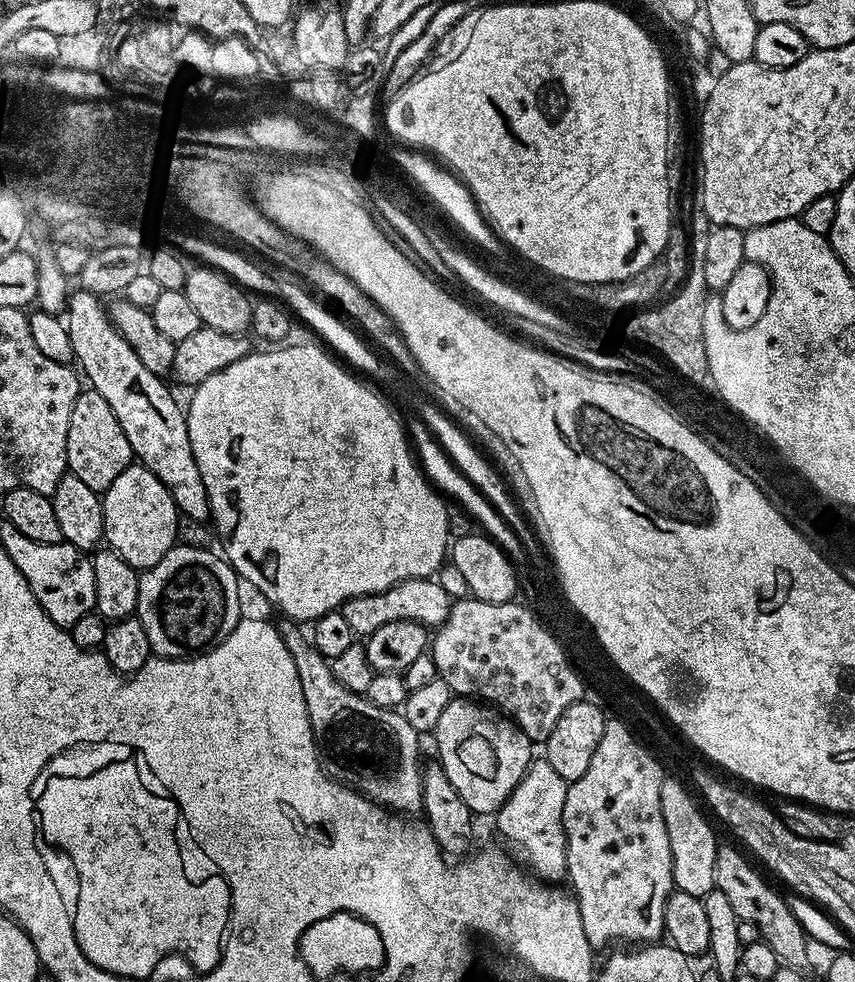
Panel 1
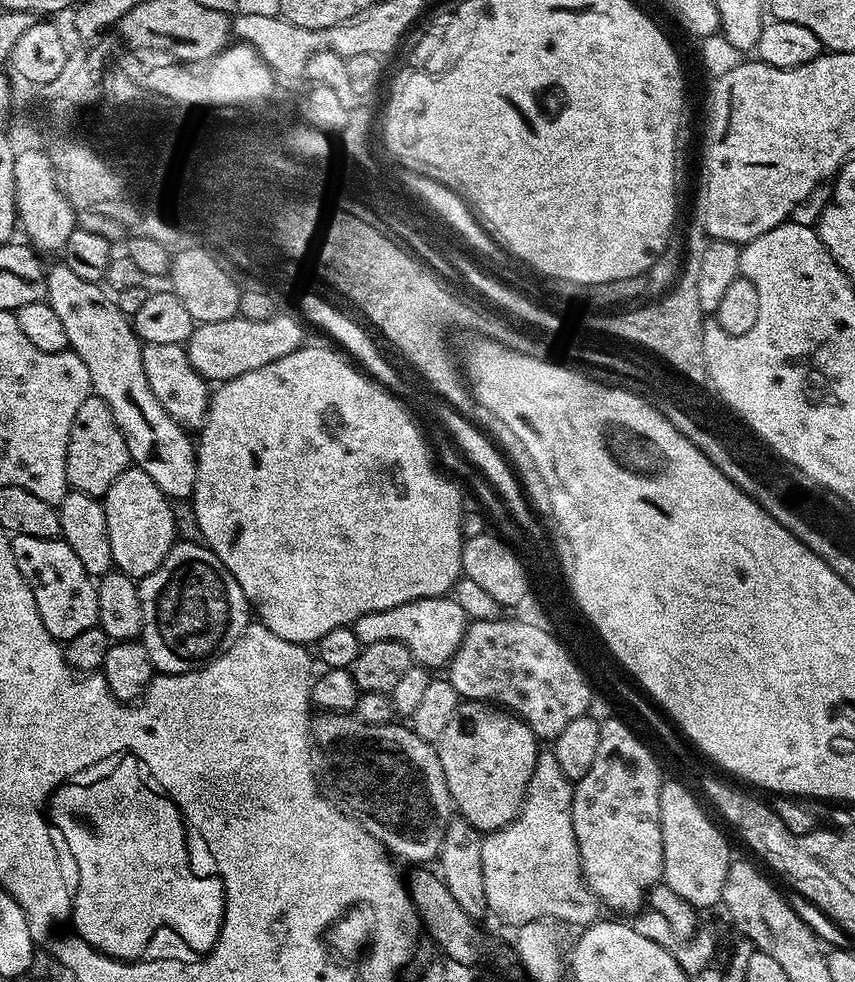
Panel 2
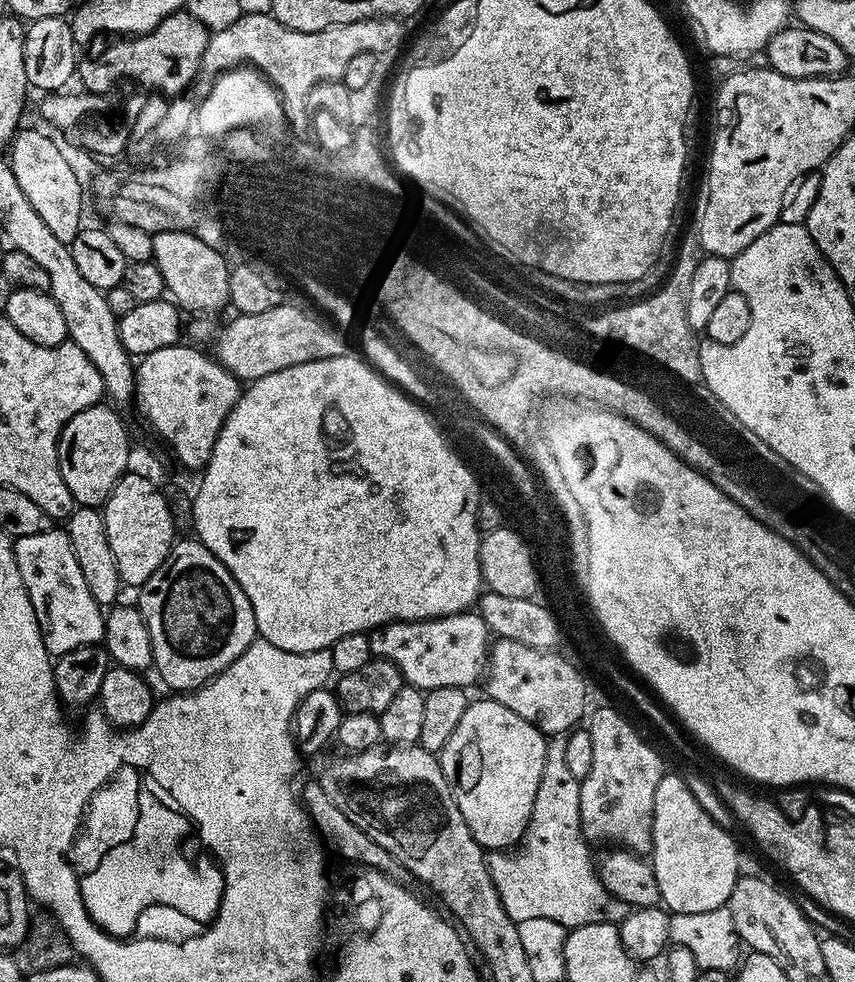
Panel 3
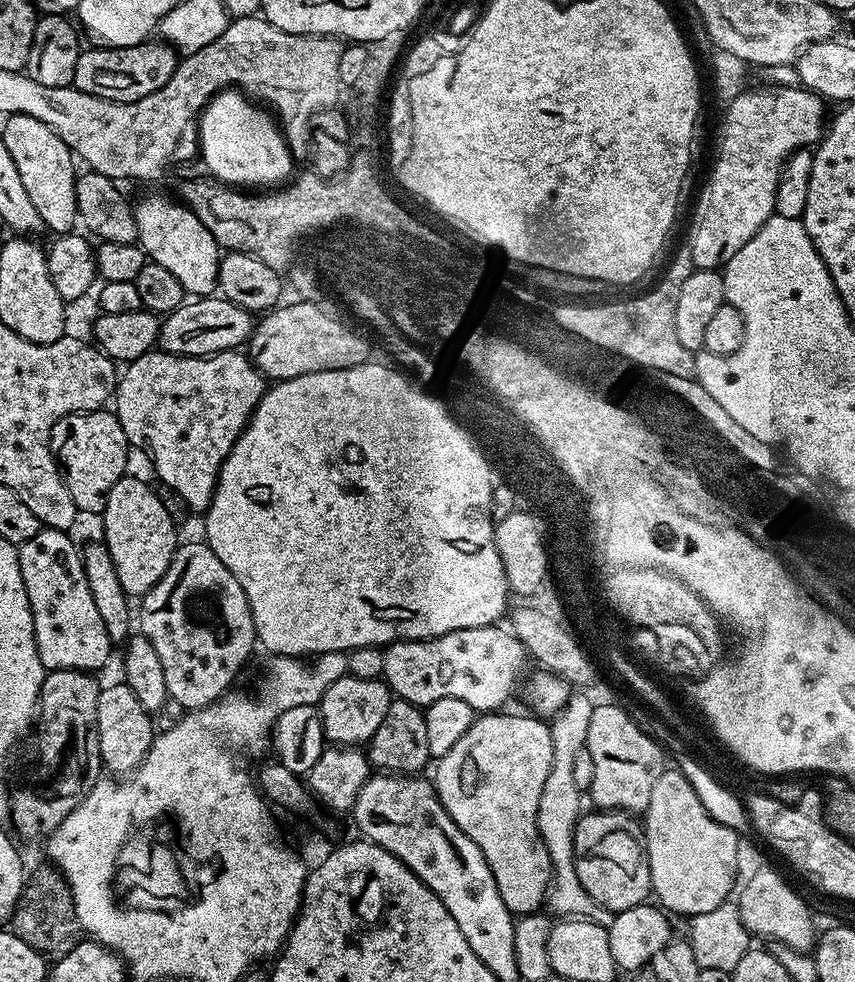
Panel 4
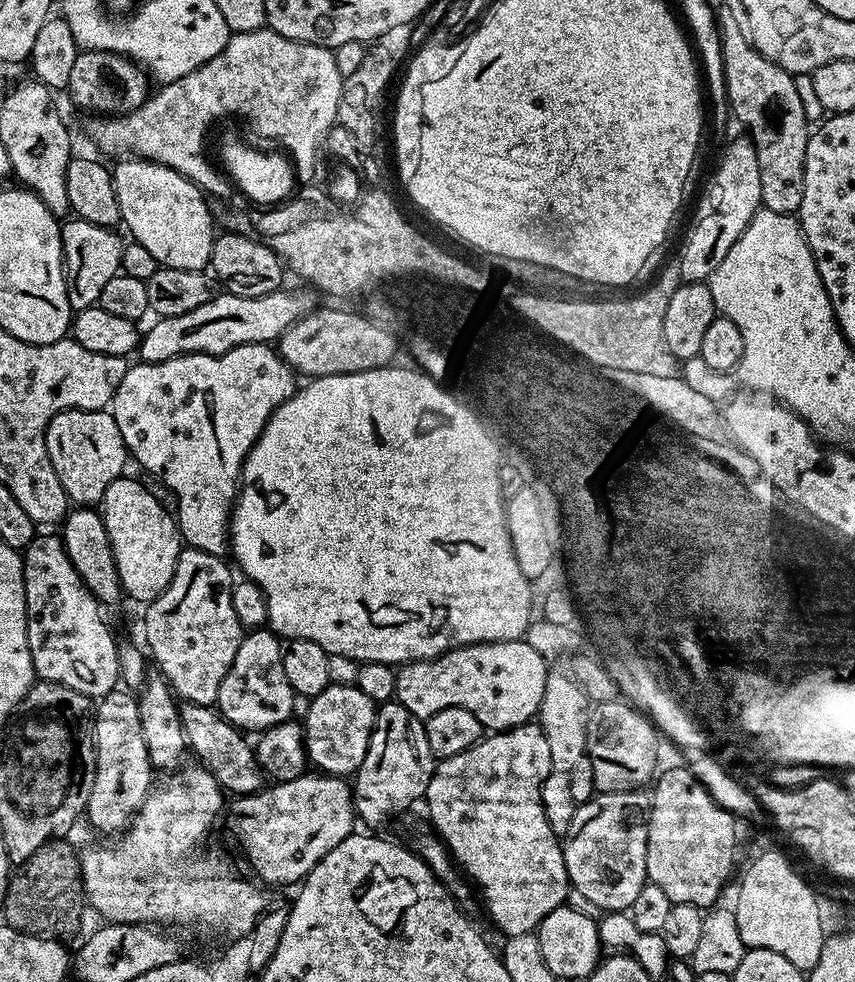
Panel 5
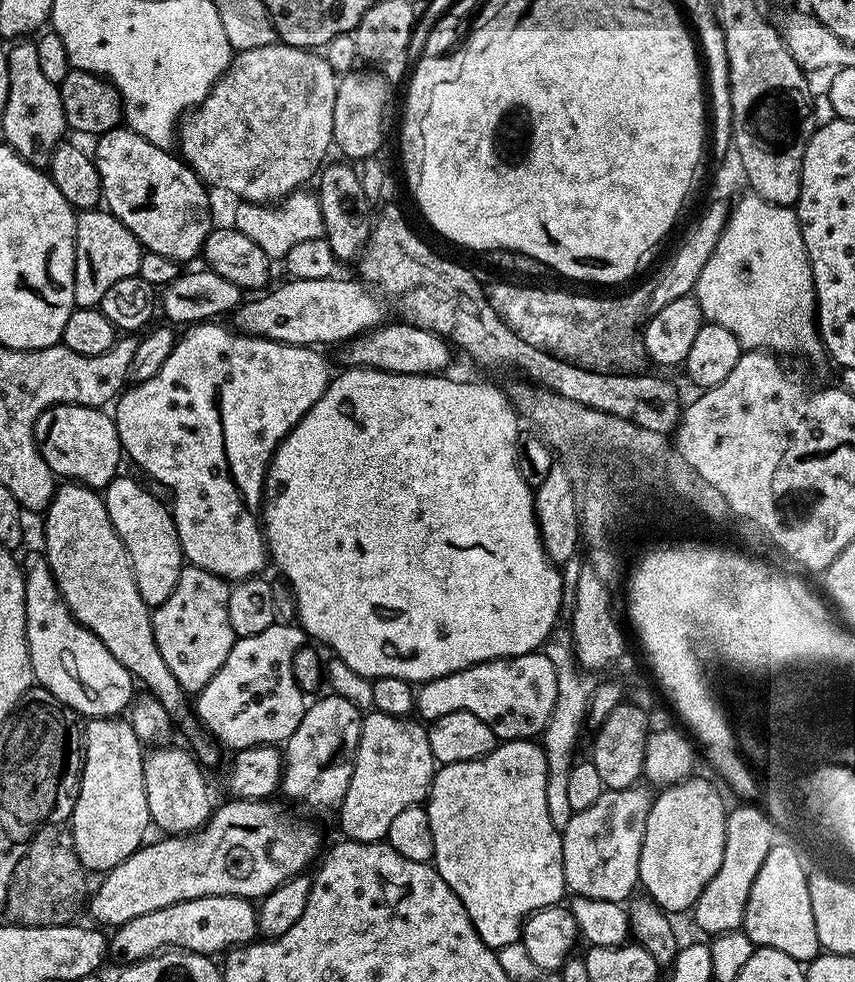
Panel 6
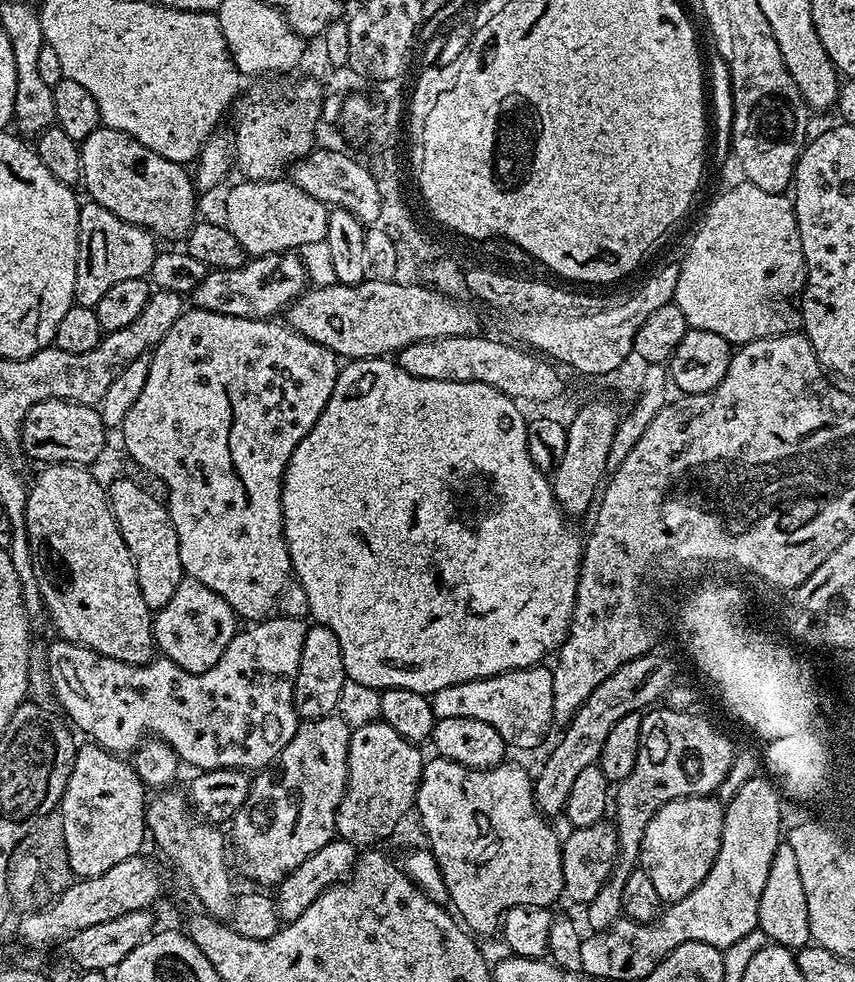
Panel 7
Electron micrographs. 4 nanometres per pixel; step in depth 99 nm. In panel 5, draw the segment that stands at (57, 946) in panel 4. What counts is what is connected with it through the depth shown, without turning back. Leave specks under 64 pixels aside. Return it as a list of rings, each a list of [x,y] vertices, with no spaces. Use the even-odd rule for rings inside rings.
[[[62,838],[50,840],[39,847],[9,877],[2,904],[3,923],[19,933],[59,940],[74,935],[80,928],[82,912],[86,906],[77,849],[74,850]]]

